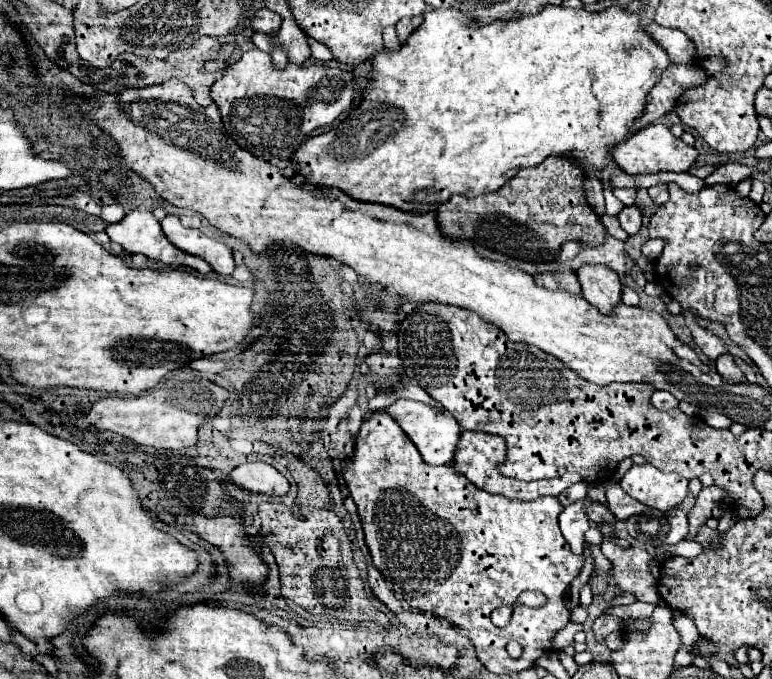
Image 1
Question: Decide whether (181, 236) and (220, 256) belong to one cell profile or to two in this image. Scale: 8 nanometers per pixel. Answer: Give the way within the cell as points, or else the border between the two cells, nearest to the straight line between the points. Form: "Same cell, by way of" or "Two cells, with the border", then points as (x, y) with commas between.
Same cell, by way of (200, 243)

